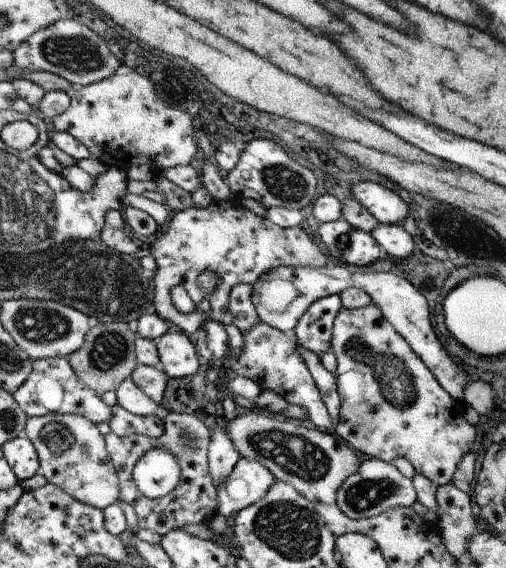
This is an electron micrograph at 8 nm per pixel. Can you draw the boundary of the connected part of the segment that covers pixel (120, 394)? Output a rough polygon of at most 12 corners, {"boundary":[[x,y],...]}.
{"boundary":[[132,376],[116,389],[117,404],[139,416],[169,412],[147,397]]}

